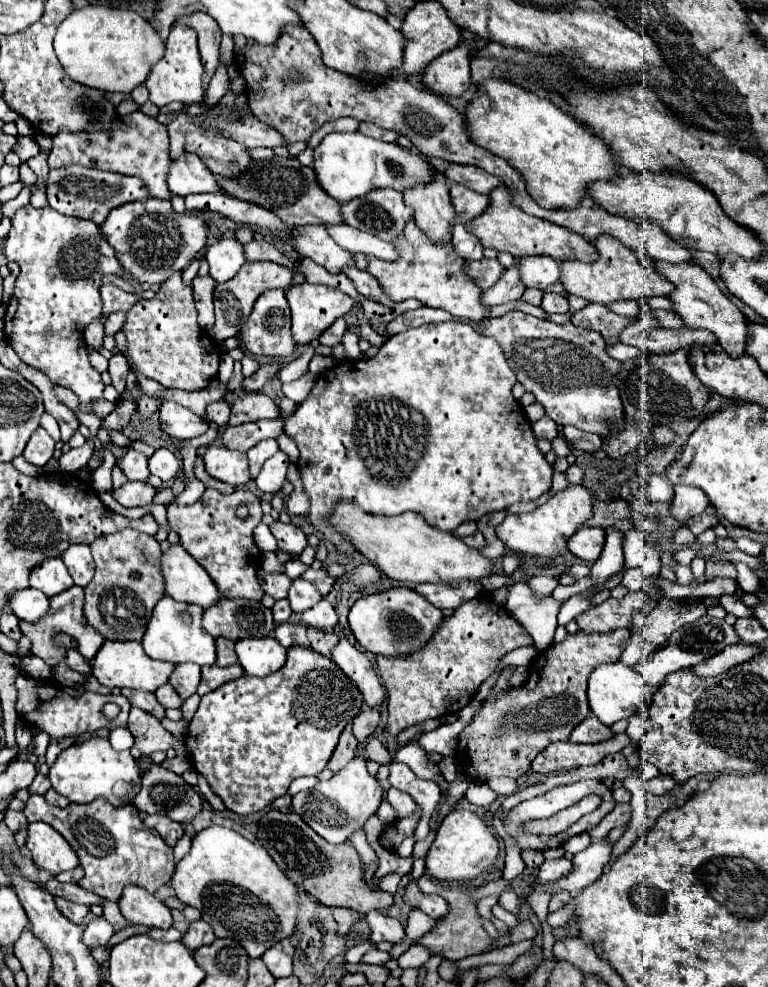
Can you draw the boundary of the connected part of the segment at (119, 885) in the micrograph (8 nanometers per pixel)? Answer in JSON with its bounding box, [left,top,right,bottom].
[24,795,174,901]

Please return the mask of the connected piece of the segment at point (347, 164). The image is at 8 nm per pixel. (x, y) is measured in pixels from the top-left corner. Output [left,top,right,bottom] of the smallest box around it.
[314,131,436,203]

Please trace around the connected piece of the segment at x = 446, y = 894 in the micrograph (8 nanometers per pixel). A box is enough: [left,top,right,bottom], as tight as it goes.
[418,875,537,961]

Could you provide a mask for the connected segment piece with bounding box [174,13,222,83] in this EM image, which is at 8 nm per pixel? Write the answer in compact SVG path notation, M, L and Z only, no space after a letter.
M192 13L192 15L184 15L180 19L176 19L174 23L182 23L192 27L198 33L198 47L200 47L200 57L206 69L204 75L204 83L210 81L210 77L214 75L216 67L218 67L218 47L220 47L220 37L222 31L218 27L218 23L206 15L206 13Z

